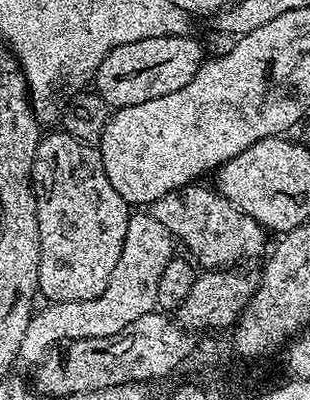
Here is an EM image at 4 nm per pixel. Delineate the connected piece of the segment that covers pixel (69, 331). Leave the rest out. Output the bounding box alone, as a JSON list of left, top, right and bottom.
[19,212,174,367]

